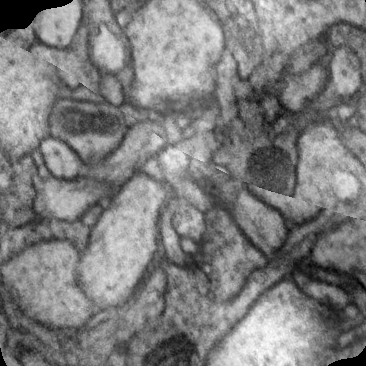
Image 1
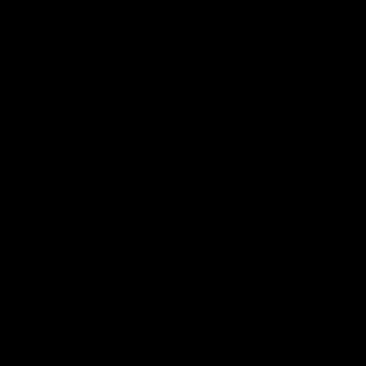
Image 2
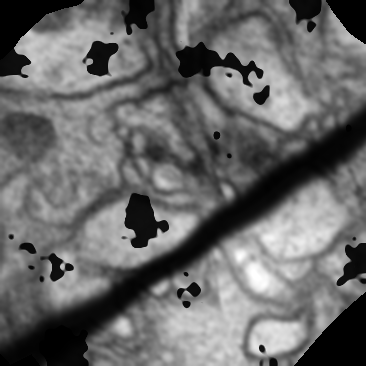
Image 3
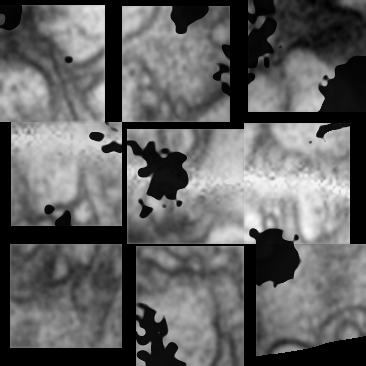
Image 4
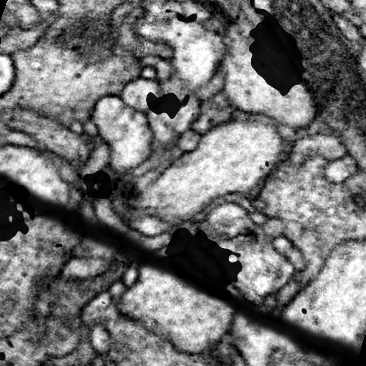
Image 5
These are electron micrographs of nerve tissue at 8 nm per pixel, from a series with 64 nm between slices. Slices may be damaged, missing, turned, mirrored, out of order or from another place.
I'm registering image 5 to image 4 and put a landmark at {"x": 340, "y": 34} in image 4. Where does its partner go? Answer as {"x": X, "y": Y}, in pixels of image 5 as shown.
{"x": 331, "y": 71}

